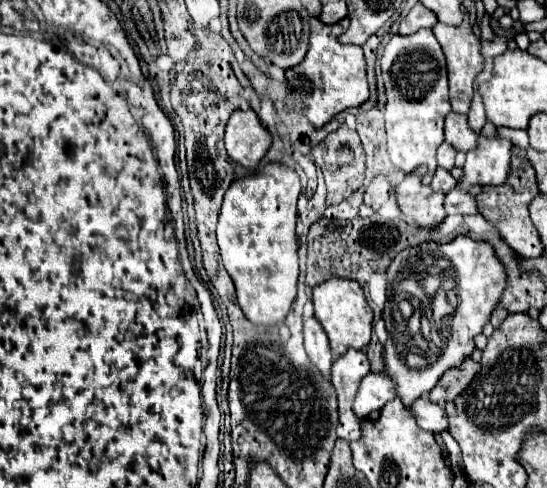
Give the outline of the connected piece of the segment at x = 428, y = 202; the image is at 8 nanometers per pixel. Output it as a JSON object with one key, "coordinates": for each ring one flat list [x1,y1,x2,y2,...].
{"coordinates":[[417,168,415,172,407,174,395,190,399,210,407,220,421,228,433,228,441,224,447,216,443,208,445,192,437,192,431,186,425,186,421,182,425,172,425,168]]}

